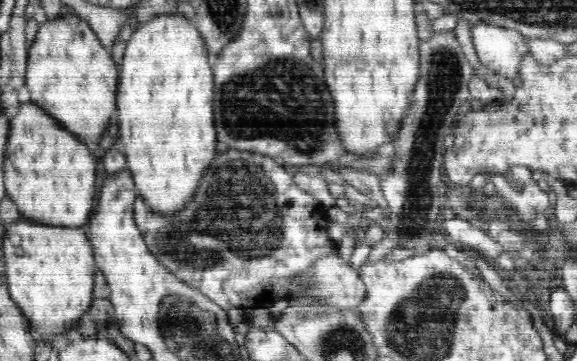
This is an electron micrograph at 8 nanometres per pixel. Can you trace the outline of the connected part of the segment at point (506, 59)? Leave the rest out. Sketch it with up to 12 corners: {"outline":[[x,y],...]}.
{"outline":[[492,22],[470,28],[482,67],[517,76],[528,38]]}

